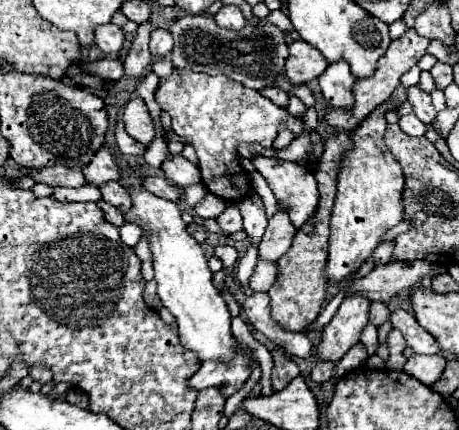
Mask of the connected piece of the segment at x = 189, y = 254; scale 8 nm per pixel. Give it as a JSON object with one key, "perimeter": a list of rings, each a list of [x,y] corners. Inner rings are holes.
{"perimeter":[[[130,170],[130,178],[122,178],[122,186],[132,194],[132,210],[126,212],[126,220],[136,222],[138,226],[150,228],[150,248],[154,256],[154,272],[158,282],[158,296],[162,304],[170,310],[178,324],[180,344],[194,352],[200,362],[232,362],[236,356],[236,340],[230,328],[232,316],[220,296],[218,288],[212,282],[212,272],[204,256],[202,246],[186,232],[186,224],[180,218],[180,210],[174,202],[162,200],[142,188],[140,170]]]}

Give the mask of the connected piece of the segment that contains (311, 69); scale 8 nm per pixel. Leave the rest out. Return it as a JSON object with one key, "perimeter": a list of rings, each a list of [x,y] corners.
{"perimeter":[[[296,40],[288,46],[288,62],[286,62],[286,78],[292,84],[306,84],[314,78],[318,78],[326,68],[326,60],[324,56],[318,54],[318,50],[314,46],[310,46],[304,40]]]}

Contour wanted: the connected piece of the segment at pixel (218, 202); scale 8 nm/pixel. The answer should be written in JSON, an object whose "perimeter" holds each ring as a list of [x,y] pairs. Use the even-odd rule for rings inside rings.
{"perimeter":[[[206,194],[206,198],[196,204],[194,214],[200,218],[218,218],[224,208],[226,208],[226,202],[222,198],[216,198],[214,194]]]}

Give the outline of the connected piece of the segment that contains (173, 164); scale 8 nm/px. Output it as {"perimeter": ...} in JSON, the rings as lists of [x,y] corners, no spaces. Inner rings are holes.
{"perimeter":[[[180,154],[178,156],[168,156],[162,162],[162,172],[168,178],[168,182],[178,186],[180,190],[200,182],[200,170]]]}

